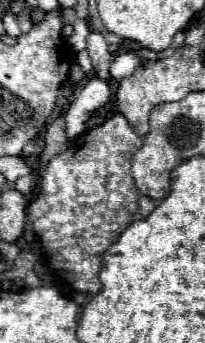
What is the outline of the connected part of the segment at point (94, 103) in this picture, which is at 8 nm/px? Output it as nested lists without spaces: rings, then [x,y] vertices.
[[[92,77],[84,85],[80,95],[72,101],[70,109],[66,111],[66,135],[68,135],[68,139],[74,139],[86,131],[86,121],[90,119],[90,115],[96,109],[100,109],[102,105],[108,103],[110,95],[112,95],[110,85],[100,77]]]

